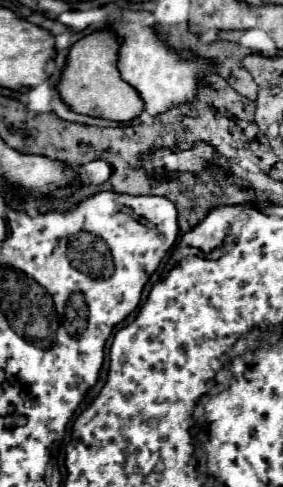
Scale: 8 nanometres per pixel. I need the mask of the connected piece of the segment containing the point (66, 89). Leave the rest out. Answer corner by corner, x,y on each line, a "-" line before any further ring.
109,31
91,33
79,39
71,47
65,69
57,83
57,91
63,103
71,111
81,115
103,117
111,121
135,119
141,113
141,97
131,85
125,85
125,81
121,81
115,61
117,61
117,37
113,37

